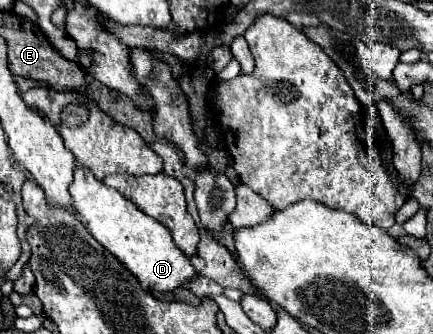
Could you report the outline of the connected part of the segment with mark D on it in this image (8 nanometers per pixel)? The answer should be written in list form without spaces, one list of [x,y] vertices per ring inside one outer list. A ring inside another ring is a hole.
[[[79,162],[75,166],[75,180],[69,188],[69,194],[71,206],[81,224],[101,246],[105,246],[127,266],[129,272],[133,272],[141,280],[141,286],[145,290],[175,290],[187,278],[195,276],[195,268],[191,266],[189,258],[175,248],[171,232],[163,224],[153,220],[151,216],[145,216],[137,206],[133,206],[133,202],[129,202],[117,190],[105,186],[93,176],[89,168]]]

